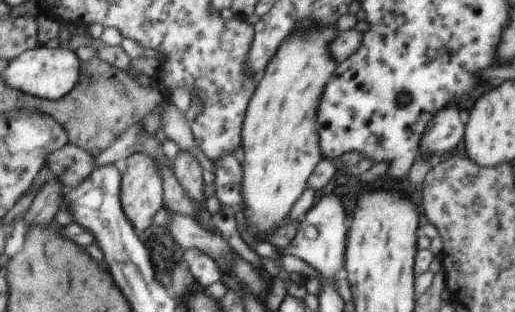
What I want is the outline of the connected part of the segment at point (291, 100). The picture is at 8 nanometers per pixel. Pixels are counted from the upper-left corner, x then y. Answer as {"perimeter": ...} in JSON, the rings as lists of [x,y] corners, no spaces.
{"perimeter":[[[300,20],[297,25],[298,27],[294,33],[298,33],[298,35],[289,35],[284,38],[277,53],[274,54],[273,59],[268,62],[266,69],[264,69],[264,72],[258,78],[256,93],[253,94],[248,105],[248,113],[245,114],[244,141],[241,143],[241,147],[242,149],[246,149],[246,151],[244,151],[246,159],[244,159],[244,165],[241,165],[241,167],[244,169],[244,183],[242,183],[242,185],[244,185],[244,203],[246,203],[246,221],[248,221],[246,225],[248,230],[248,225],[250,225],[252,229],[256,229],[258,235],[272,231],[278,223],[284,221],[284,217],[288,215],[288,211],[290,211],[290,207],[294,205],[294,201],[296,201],[296,199],[302,195],[302,191],[306,189],[306,181],[308,181],[310,173],[314,171],[316,163],[318,163],[320,157],[322,157],[322,155],[320,155],[320,145],[318,145],[318,133],[320,132],[317,130],[317,115],[321,99],[324,98],[324,85],[333,77],[333,73],[338,67],[337,60],[331,55],[328,45],[337,38],[336,33],[340,33],[340,31],[334,27],[334,24],[330,24],[328,27],[318,27],[318,29],[316,29],[316,26],[310,27],[310,24],[306,20]]]}

